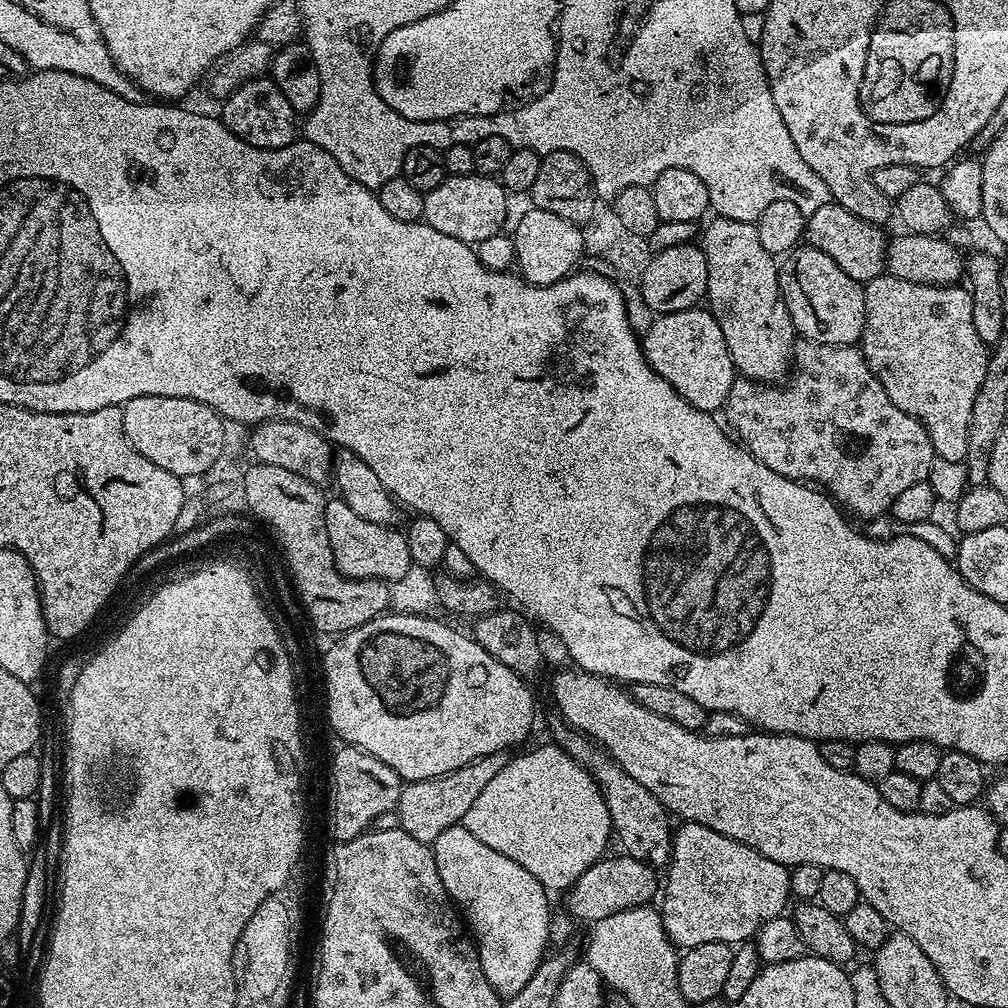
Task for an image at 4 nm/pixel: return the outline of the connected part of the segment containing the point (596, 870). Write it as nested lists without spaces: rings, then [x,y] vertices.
[[[627,854],[612,855],[605,855],[595,864],[589,866],[576,879],[576,883],[567,889],[568,905],[566,905],[566,911],[573,921],[588,920],[587,922],[595,922],[602,918],[610,918],[610,914],[618,914],[622,910],[645,907],[651,901],[648,899],[655,892],[657,895],[657,869]]]

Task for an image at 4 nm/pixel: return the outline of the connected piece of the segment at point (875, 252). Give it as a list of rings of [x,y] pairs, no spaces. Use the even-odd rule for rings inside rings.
[[[835,202],[822,206],[822,210],[814,210],[814,214],[806,220],[806,240],[811,247],[822,250],[822,254],[830,254],[850,278],[867,282],[885,271],[884,250],[886,236],[879,227],[868,224],[862,218],[855,217],[848,209]]]

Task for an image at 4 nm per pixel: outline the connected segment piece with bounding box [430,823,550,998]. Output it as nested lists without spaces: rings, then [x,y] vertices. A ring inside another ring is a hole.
[[[463,823],[442,830],[442,834],[438,834],[430,847],[438,866],[438,878],[442,878],[442,886],[448,892],[448,899],[462,913],[467,931],[474,937],[476,952],[480,955],[480,969],[482,974],[486,974],[486,982],[490,982],[490,986],[501,998],[518,994],[538,970],[546,954],[544,946],[548,946],[550,942],[549,893],[540,885],[538,878],[530,874],[530,870],[522,870],[522,866],[518,866],[514,858],[506,858],[506,854],[490,850],[486,842],[478,842],[478,838],[474,838],[474,834],[470,834],[470,830],[466,830]]]

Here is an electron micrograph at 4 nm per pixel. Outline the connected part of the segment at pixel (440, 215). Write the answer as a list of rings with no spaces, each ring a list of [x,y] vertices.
[[[469,174],[467,176],[449,175],[438,186],[434,186],[434,190],[424,193],[423,223],[429,224],[434,230],[438,230],[450,238],[458,238],[458,242],[466,242],[477,246],[484,239],[502,232],[504,219],[508,216],[508,199],[510,199],[510,193],[500,183],[499,179],[479,174]]]

